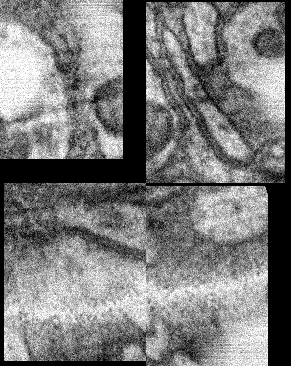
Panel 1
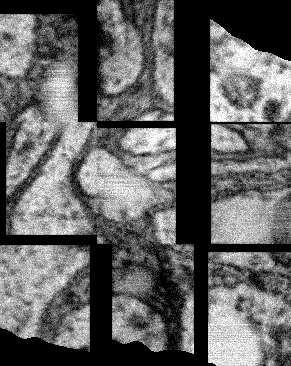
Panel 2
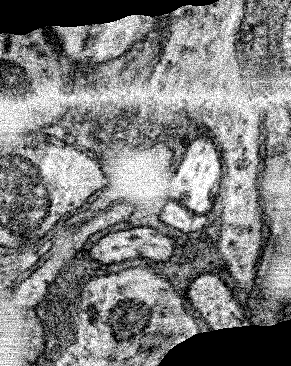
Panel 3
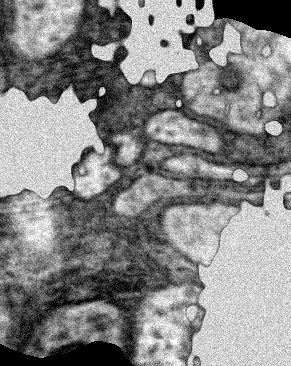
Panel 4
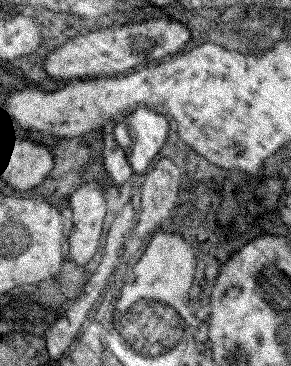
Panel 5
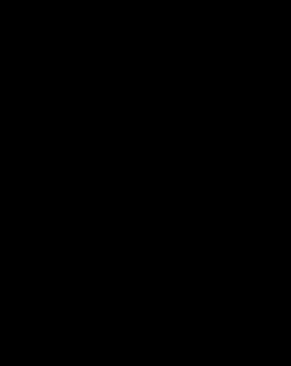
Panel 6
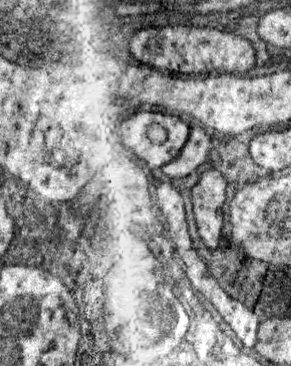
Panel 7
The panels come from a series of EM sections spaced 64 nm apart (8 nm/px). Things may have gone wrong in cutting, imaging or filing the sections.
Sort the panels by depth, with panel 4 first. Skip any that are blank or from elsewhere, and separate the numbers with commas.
4, 1, 2, 3, 5, 7

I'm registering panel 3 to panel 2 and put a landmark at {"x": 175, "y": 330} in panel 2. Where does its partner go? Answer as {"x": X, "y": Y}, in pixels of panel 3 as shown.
{"x": 62, "y": 51}

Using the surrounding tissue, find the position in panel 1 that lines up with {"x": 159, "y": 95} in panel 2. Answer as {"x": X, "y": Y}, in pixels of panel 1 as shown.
{"x": 232, "y": 17}

